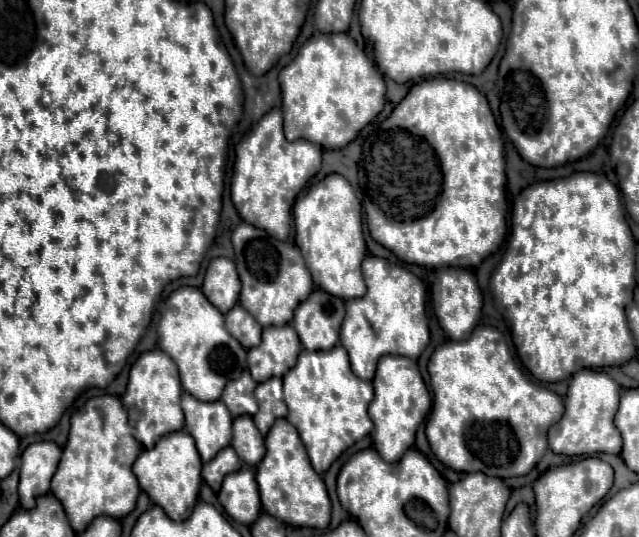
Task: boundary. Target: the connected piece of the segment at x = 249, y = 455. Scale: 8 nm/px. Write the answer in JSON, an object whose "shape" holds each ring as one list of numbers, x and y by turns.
{"shape":[[250,415,236,417,232,431,234,431,232,447,236,449,238,457,242,457,242,461,246,461,250,465,258,465,258,461,262,461,266,449,264,449,264,437,258,433,252,417]]}

